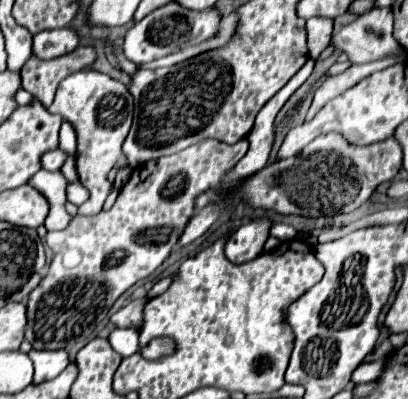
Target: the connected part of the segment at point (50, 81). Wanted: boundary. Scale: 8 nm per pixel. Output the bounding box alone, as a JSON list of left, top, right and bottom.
[21,46,97,108]

